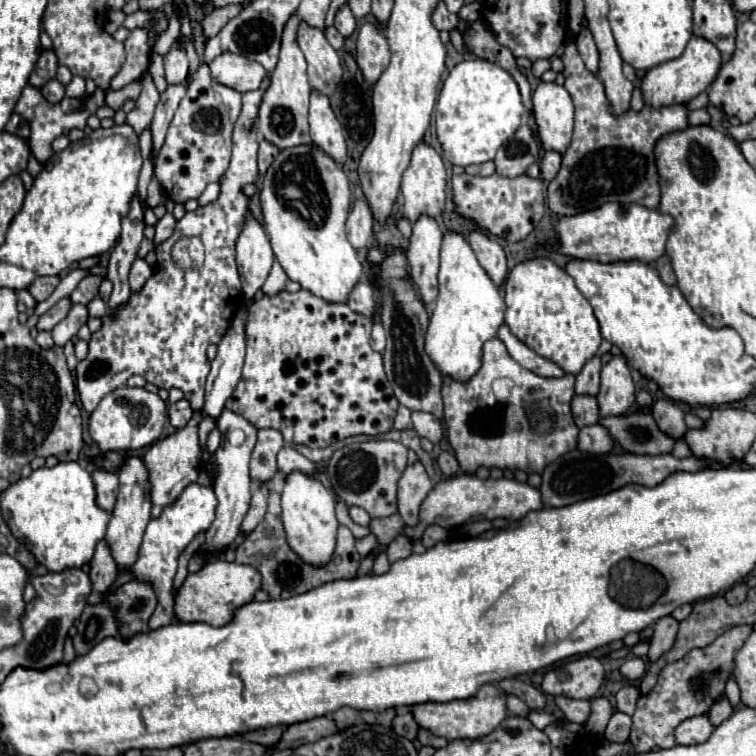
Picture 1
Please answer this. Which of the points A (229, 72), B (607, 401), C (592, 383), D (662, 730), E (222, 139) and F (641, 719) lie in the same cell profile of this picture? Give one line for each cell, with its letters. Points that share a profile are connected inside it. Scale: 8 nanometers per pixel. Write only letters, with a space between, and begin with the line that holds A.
A
B
C
D F
E

